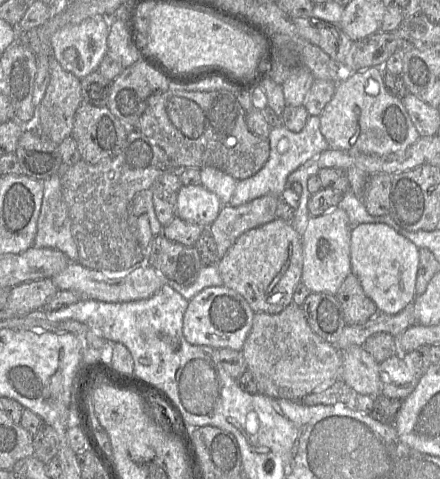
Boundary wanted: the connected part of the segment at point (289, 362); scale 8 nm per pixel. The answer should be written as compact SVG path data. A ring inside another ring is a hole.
M294 302L276 314L255 313L252 328L243 345L242 353L246 368L256 378L258 392L272 398L300 401L304 396L341 379L342 357L340 350L314 333L304 316L301 305L298 306Z

